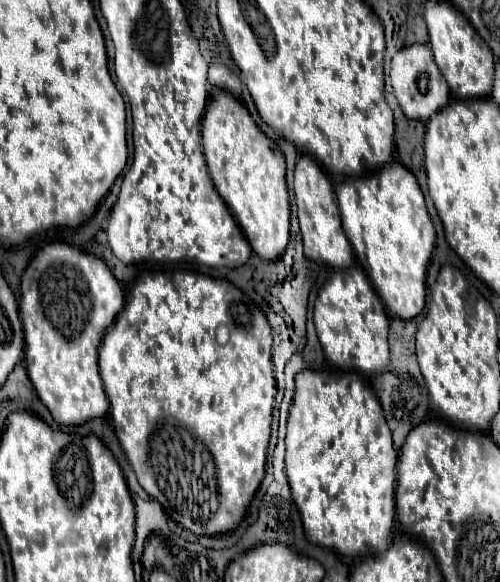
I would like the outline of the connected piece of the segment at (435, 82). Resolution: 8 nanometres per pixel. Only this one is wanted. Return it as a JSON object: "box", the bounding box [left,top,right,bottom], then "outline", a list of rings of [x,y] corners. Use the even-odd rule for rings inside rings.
{"box":[390,45,450,121],"outline":[[[410,45],[410,47],[400,49],[392,59],[390,79],[392,79],[394,95],[396,95],[398,103],[400,103],[400,109],[408,119],[428,121],[434,113],[438,113],[450,101],[448,85],[444,83],[444,77],[440,75],[440,71],[438,71],[438,67],[436,67],[436,63],[432,59],[432,49],[428,45]],[[420,75],[428,75],[428,79],[430,79],[430,85],[428,85],[426,91],[420,91],[420,85],[418,85]]]}

